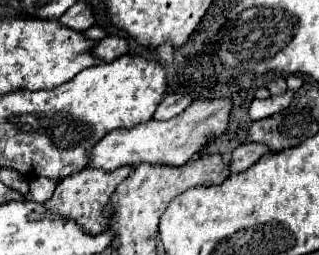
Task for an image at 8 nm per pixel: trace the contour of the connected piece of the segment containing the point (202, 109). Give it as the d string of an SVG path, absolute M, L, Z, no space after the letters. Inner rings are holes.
M202 100L190 104L182 114L166 122L148 120L146 124L138 124L132 130L108 132L90 148L88 166L102 168L104 172L114 172L122 166L136 168L142 162L148 162L152 166L182 166L206 144L210 136L218 136L226 130L228 114L230 100Z

